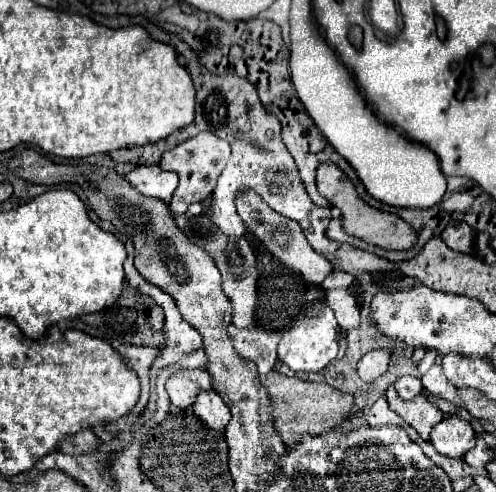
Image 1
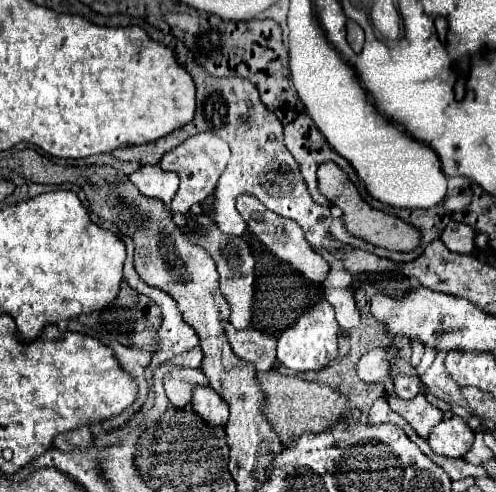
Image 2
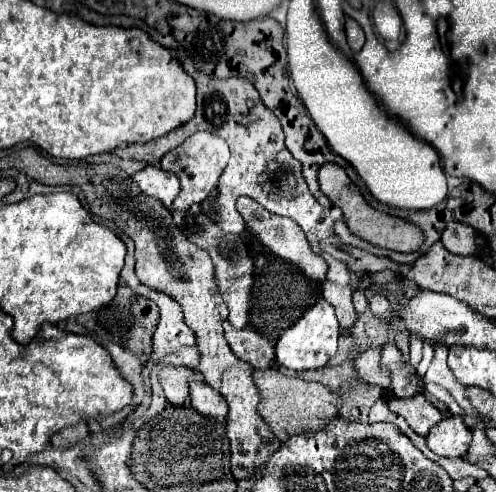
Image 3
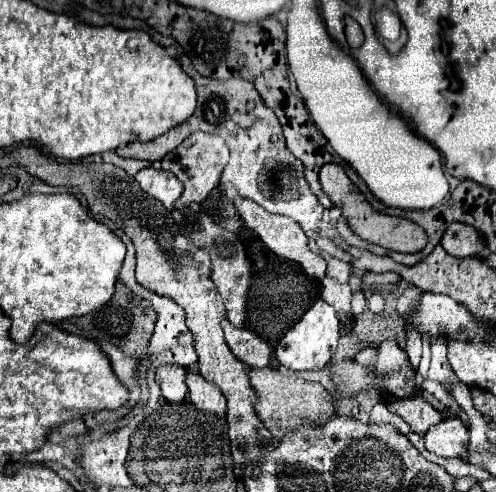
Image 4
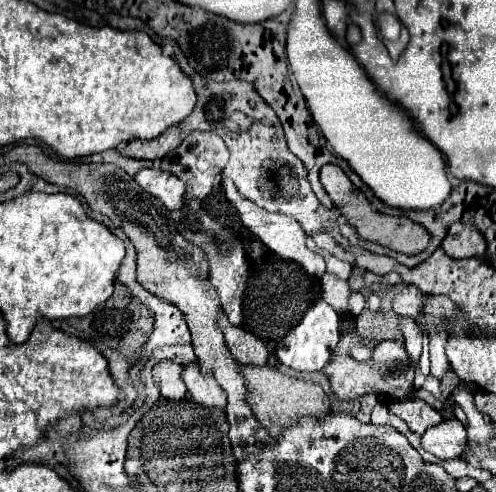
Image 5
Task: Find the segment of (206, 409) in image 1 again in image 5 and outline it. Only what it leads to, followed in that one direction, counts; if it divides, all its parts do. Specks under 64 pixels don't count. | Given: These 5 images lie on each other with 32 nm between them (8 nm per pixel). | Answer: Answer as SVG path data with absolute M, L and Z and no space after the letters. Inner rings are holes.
M188 364L184 366L184 384L188 386L190 398L204 406L204 408L212 408L212 410L224 410L226 408L226 394L222 392L222 388L218 386L218 382L200 372L198 364Z

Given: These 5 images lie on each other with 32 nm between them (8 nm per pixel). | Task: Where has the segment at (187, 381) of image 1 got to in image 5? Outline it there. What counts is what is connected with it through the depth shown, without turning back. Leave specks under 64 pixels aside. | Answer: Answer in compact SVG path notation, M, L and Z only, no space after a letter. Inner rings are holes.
M160 362L152 368L154 382L162 396L168 400L182 400L186 396L186 384L182 380L182 366L176 362Z

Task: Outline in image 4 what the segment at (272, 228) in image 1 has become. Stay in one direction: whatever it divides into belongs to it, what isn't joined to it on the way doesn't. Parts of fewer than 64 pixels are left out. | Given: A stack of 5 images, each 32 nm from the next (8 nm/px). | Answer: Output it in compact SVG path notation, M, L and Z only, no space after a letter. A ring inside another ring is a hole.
M236 196L234 198L234 206L238 210L238 214L242 216L244 224L258 234L258 238L280 258L286 258L286 260L292 260L296 264L302 266L302 270L310 276L310 278L316 278L316 280L322 280L324 274L326 274L326 260L320 256L320 254L314 254L310 248L308 248L308 238L304 236L304 230L292 220L292 218L286 218L286 216L280 216L280 214L270 214L266 212L260 204L248 200L248 198L242 198L242 196Z

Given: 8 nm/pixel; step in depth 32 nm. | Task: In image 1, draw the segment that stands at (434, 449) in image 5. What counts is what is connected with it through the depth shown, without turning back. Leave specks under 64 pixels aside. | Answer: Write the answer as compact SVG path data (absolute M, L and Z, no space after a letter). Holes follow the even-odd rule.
M446 416L440 424L432 428L430 442L434 448L450 458L462 458L470 448L476 446L476 430L470 422L460 416Z

